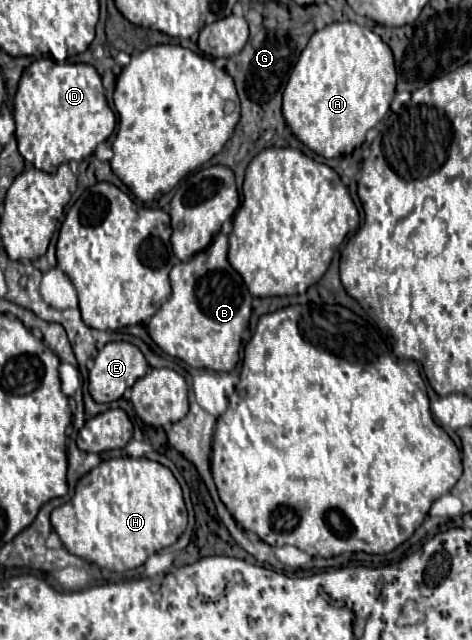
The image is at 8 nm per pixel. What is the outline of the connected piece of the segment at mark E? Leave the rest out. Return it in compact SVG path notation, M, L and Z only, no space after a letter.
M109 342L99 350L95 366L89 372L89 394L95 402L119 400L147 370L149 364L137 346L129 342Z

